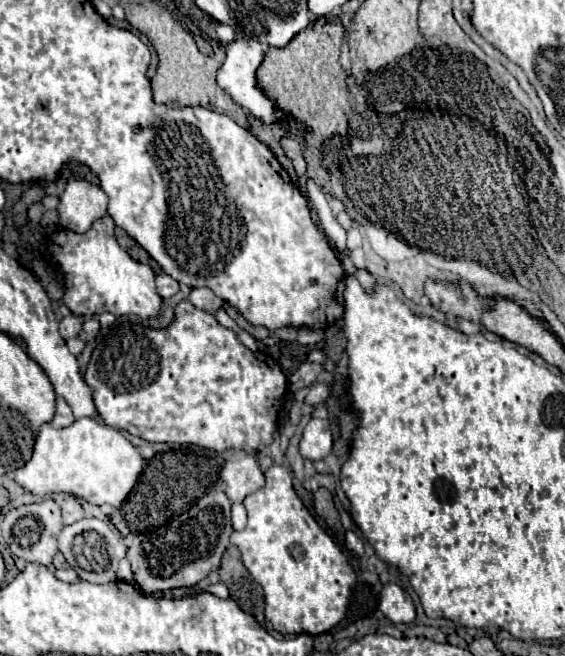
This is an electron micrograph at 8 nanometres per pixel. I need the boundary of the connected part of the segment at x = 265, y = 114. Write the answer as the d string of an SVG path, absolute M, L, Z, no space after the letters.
M254 38L234 40L232 44L226 46L226 60L220 66L216 80L218 80L218 86L224 88L234 98L236 104L246 108L256 120L270 124L270 122L276 122L276 120L284 118L284 112L274 108L272 100L268 100L268 96L264 96L264 92L256 84L256 68L262 64L262 60L264 60L264 48L258 40L254 40Z

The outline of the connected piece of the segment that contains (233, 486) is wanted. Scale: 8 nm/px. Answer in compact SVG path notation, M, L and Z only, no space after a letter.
M246 454L240 458L226 460L220 470L220 480L224 484L226 496L236 502L244 500L248 494L260 490L264 486L264 472L258 464L256 454Z

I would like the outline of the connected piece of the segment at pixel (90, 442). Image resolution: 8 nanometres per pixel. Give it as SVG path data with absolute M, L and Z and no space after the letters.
M78 418L68 428L56 430L50 424L40 428L34 454L24 468L16 470L16 482L38 496L64 492L94 506L110 504L118 508L138 484L144 466L146 458L116 428L110 428L96 418Z

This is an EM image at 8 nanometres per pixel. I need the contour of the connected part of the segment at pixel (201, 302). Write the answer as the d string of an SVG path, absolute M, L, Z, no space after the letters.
M192 288L190 298L188 298L196 308L206 310L206 312L216 312L222 308L222 300L210 290L210 288Z

